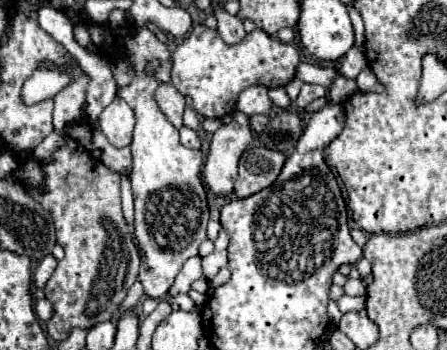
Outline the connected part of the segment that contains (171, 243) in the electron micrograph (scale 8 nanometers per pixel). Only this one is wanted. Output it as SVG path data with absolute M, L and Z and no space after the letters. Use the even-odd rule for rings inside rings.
M90 25L94 45L106 43L104 47L98 47L102 53L116 53L116 55L128 55L126 61L136 69L136 77L128 87L122 87L118 95L132 107L136 115L136 127L134 127L134 141L132 141L132 191L134 191L134 235L138 239L138 249L142 255L140 265L140 283L144 285L144 293L152 299L162 299L168 295L168 289L174 283L174 277L182 269L182 265L198 255L198 245L206 239L206 223L208 223L208 203L206 203L206 191L200 181L200 169L202 169L202 153L194 149L186 149L178 139L178 129L166 121L166 115L158 109L154 101L154 89L162 81L170 81L170 51L164 43L158 41L158 37L150 29L110 29L108 25ZM158 57L162 61L162 67L154 77L146 75L146 61Z

